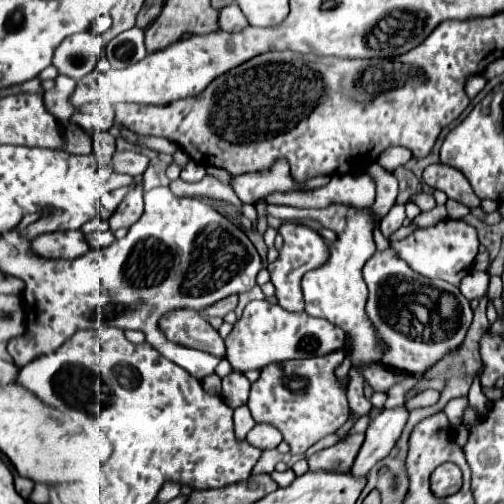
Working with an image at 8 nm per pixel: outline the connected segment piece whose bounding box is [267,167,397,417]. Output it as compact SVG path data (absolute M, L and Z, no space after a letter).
M377 167L373 171L373 177L377 183L377 197L375 197L375 203L365 209L357 209L351 205L329 205L325 209L295 209L295 207L269 205L269 209L267 209L269 215L279 217L283 221L313 219L313 221L321 223L321 227L327 227L327 229L335 231L335 235L337 235L337 241L329 243L329 259L321 267L311 269L303 275L303 297L305 297L305 313L309 313L313 317L323 317L351 335L351 341L353 341L351 371L349 371L351 383L347 389L347 401L349 401L349 413L353 417L355 415L361 417L371 409L371 403L363 395L365 379L359 375L359 367L371 365L371 363L381 363L381 347L377 347L373 325L369 323L369 317L365 315L367 289L365 289L361 269L375 253L375 241L373 241L375 223L387 215L387 211L395 205L395 197L397 197L397 179L393 175L389 175L387 171Z

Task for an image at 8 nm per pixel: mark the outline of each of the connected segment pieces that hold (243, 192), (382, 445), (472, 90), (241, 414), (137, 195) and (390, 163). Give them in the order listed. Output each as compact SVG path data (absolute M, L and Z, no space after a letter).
M285 159L275 161L269 169L255 171L255 173L243 173L231 179L231 189L235 195L249 205L255 205L259 199L265 199L271 193L289 193L289 191L313 191L329 183L329 175L319 175L309 179L307 183L297 183L291 173Z
M405 403L395 409L383 409L371 423L367 431L367 439L353 463L355 475L365 475L371 471L371 467L389 455L397 439L401 437L401 431L409 419L409 409Z
M481 76L470 77L465 84L465 91L470 99L474 99L478 93L484 88L487 80Z
M247 405L234 409L234 431L237 439L244 439L247 433L255 426L255 421Z
M139 183L125 195L125 199L117 205L115 213L111 215L109 219L111 231L117 231L119 227L131 227L141 213L143 213L143 185Z
M389 147L381 153L377 163L387 171L395 171L399 165L405 165L411 159L411 151L405 147Z

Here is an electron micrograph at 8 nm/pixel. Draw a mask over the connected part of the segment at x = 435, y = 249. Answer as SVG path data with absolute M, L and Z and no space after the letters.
M445 219L439 221L437 225L413 231L409 237L391 243L391 247L397 251L397 257L403 259L419 275L425 275L429 279L443 279L451 285L459 285L461 279L471 271L471 265L477 255L479 239L477 239L477 231L465 221Z

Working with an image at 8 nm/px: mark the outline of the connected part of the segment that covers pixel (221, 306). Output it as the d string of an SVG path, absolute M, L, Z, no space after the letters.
M229 295L229 297L213 303L211 307L205 307L203 315L207 315L207 317L225 317L235 307L237 307L237 295Z

